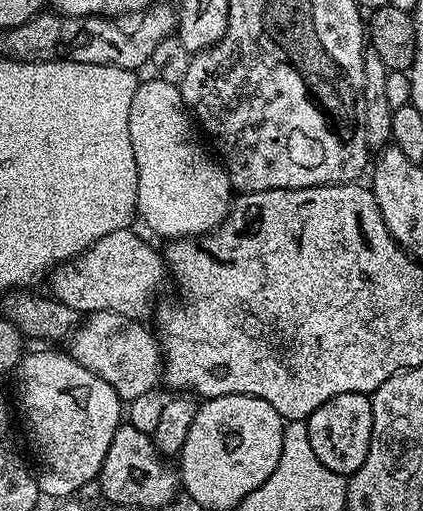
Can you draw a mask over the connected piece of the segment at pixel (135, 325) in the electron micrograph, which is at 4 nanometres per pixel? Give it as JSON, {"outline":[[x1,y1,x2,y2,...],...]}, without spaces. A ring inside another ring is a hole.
{"outline":[[112,312,90,313,71,333,69,337,69,345,71,344,69,354,78,364,85,366,85,370,89,370,93,374,97,374,105,382,109,382,109,386,115,388,115,393,117,393,121,401,126,402,138,398,140,394,145,394,145,390,153,390,157,387,163,371,163,353,160,341,157,339,156,333,152,329,151,333,146,328,147,326,146,323,133,318,125,318,121,314,113,314]]}

